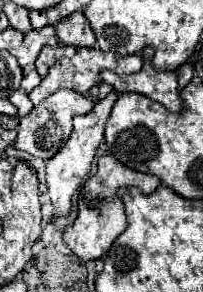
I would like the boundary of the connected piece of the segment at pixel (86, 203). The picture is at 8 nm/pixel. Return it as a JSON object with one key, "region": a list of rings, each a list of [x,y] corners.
{"region":[[[101,156],[97,162],[97,172],[87,178],[83,188],[79,190],[79,214],[71,228],[65,230],[63,238],[65,244],[77,254],[83,262],[103,258],[115,238],[125,230],[125,216],[123,216],[123,198],[119,196],[121,188],[137,186],[145,190],[145,194],[155,192],[161,186],[161,180],[151,174],[139,174],[127,166],[123,166],[115,156]]]}

